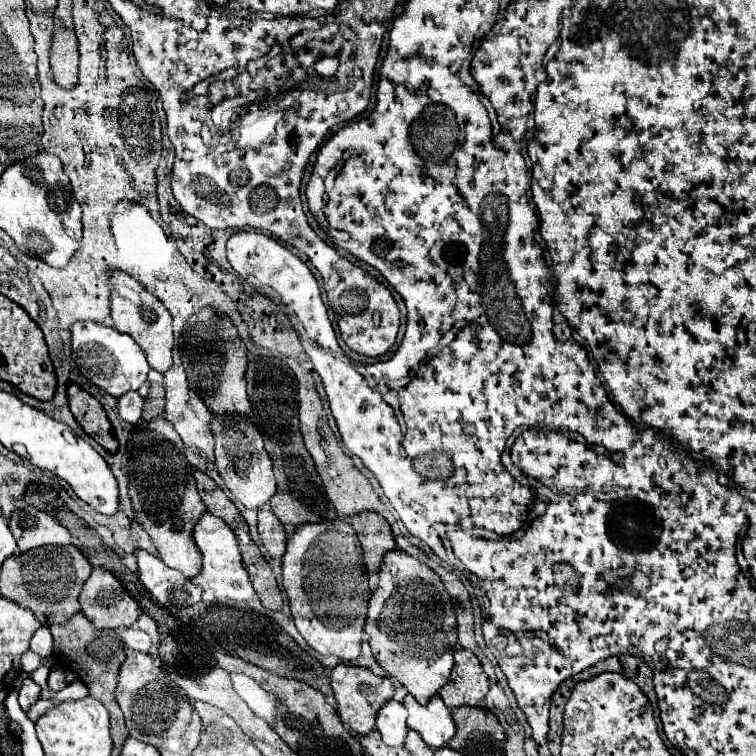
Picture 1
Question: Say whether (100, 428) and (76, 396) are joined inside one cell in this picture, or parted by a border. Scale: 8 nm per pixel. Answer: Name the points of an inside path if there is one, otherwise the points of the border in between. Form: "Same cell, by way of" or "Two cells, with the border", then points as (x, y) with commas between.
Same cell, by way of (82, 421)

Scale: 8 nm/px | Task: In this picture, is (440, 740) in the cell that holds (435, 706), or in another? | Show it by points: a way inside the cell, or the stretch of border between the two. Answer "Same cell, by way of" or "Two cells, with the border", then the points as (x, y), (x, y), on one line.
Same cell, by way of (439, 740)

